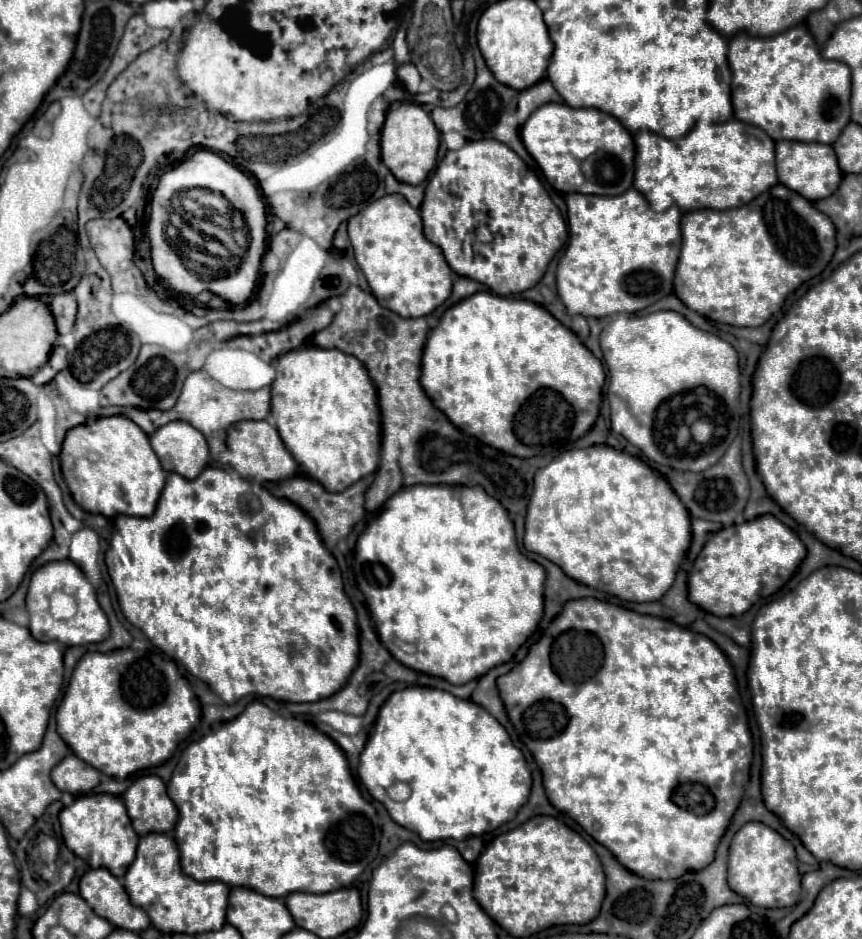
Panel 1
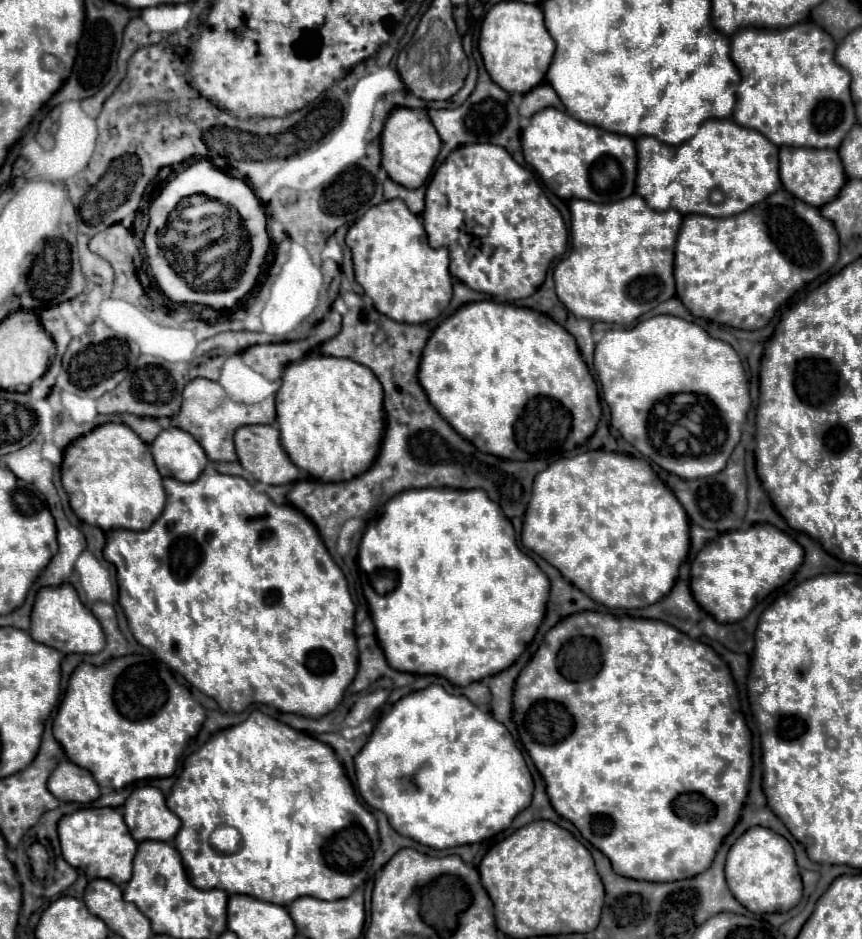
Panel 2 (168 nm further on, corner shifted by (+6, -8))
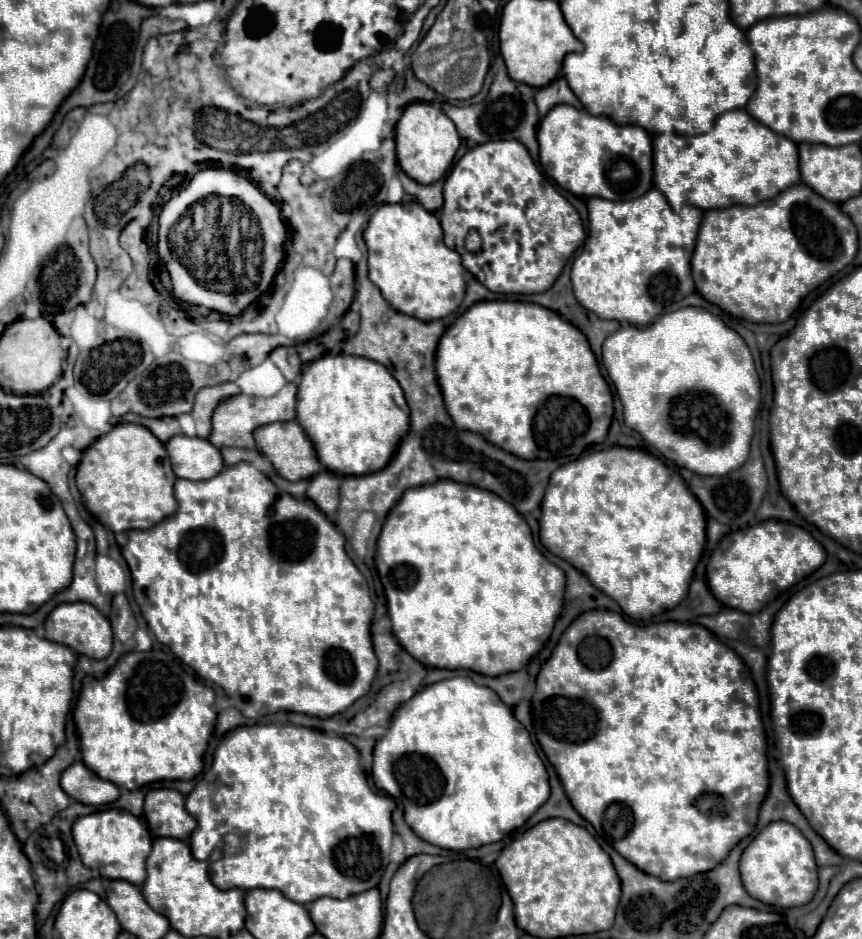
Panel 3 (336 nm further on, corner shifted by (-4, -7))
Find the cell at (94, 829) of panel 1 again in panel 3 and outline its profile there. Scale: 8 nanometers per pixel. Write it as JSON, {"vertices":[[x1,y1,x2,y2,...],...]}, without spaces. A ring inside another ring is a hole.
{"vertices":[[126,809,96,811,78,817,72,827,80,859,88,869,98,871,106,879,124,879,134,885,142,885,146,879,146,857,152,849,152,837,144,823]]}

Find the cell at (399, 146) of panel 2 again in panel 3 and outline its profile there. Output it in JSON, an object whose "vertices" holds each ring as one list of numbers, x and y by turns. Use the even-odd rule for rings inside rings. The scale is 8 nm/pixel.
{"vertices":[[412,103,404,109,398,125,396,125,396,153,398,165,408,177,416,177,416,181,438,181,450,169,454,155,460,147,460,135,452,119,432,103]]}

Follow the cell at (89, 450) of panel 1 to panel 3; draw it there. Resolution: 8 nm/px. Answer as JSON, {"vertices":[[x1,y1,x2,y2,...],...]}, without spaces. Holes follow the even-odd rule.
{"vertices":[[118,423,110,433,96,439,84,451,76,473,76,485,88,511,114,533,150,529,174,515,178,507,172,491,174,481,176,475,164,443,150,429,134,423]]}

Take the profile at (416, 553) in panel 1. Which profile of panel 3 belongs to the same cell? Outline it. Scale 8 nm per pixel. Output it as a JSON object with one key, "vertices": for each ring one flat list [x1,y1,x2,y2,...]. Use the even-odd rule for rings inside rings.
{"vertices":[[440,479,432,485,422,485,416,489,408,489,404,497,396,503,396,507,388,513,388,519,382,527,382,533,378,537,378,551,376,551,376,567,384,585,386,601,388,601,388,615,392,621,392,633,400,641,400,645,422,665,426,667,438,667,438,669,470,669,476,673,486,675,504,675,512,671,520,671,528,665,528,661,544,647,548,641,554,623,562,611,564,605,564,589,566,589,566,575,560,567,556,567,552,561,548,561,540,549,534,543,532,531,526,523,526,519,502,497,496,497,496,493,480,489,474,485,458,483,452,479]]}

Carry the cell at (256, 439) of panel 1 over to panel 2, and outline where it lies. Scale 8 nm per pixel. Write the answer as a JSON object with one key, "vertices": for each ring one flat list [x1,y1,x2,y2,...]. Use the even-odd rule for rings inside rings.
{"vertices":[[242,426,234,434,234,446,242,468,262,484,292,484,300,476,300,470,290,462,280,446,280,432,274,426]]}

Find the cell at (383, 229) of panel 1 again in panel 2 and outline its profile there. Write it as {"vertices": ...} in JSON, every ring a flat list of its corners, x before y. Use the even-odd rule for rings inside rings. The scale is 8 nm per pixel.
{"vertices":[[388,200,372,206,346,234,352,250,356,282,372,298,374,308,396,322,422,324,440,316,452,298,448,272,448,250,430,248,422,220,402,200]]}

